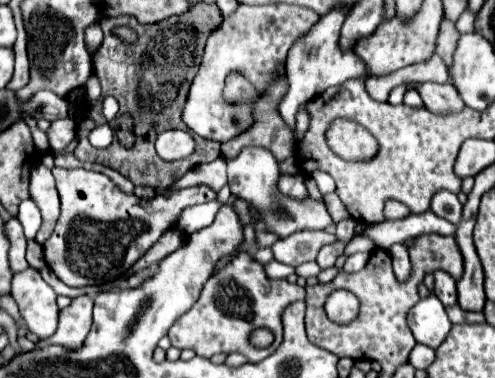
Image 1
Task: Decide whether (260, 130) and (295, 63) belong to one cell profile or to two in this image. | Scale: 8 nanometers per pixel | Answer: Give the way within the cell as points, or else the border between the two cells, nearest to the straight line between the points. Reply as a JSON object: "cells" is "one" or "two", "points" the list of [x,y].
{"cells":"two","points":[[285,73],[288,78],[289,88],[286,96],[284,96],[280,103],[279,110],[282,118],[289,124],[293,133]]}

